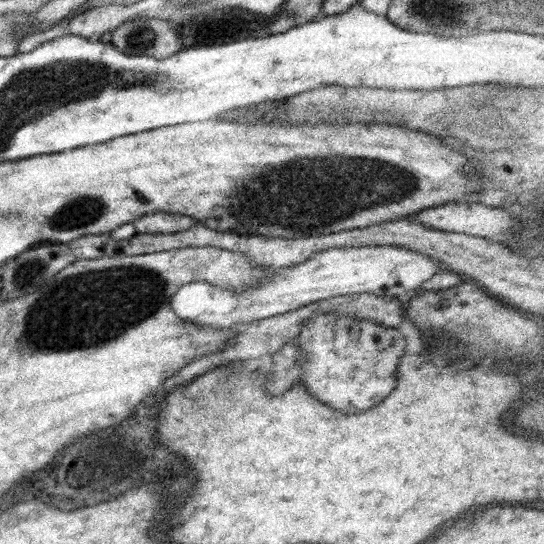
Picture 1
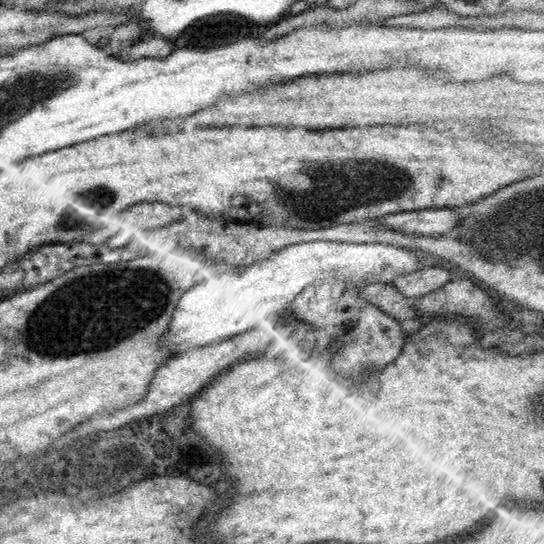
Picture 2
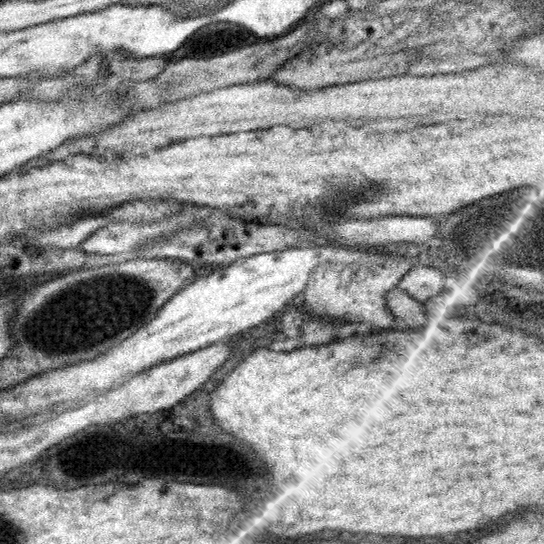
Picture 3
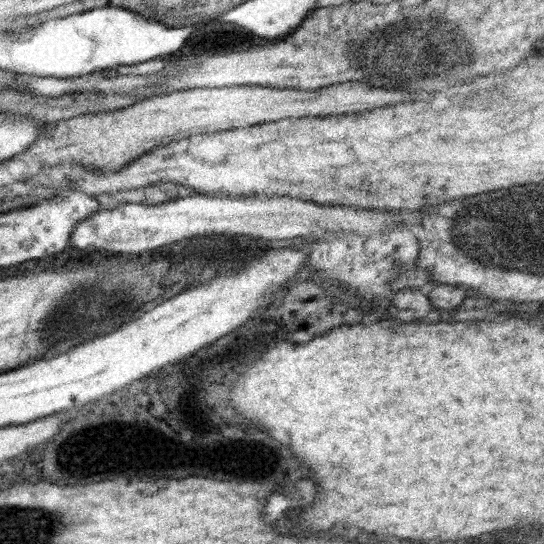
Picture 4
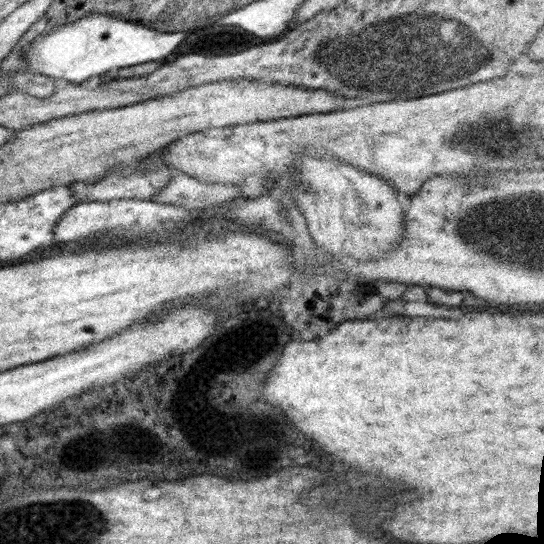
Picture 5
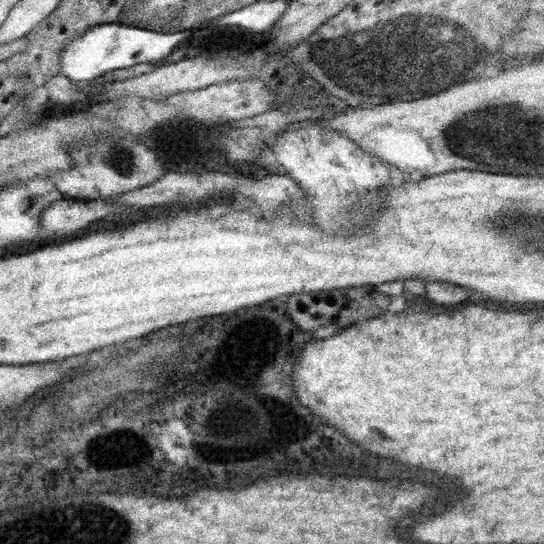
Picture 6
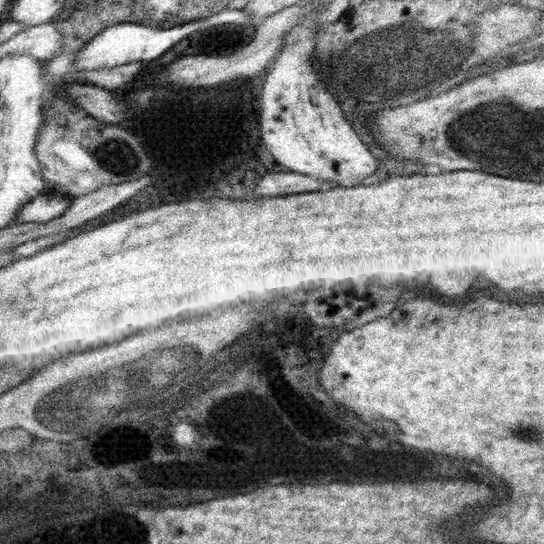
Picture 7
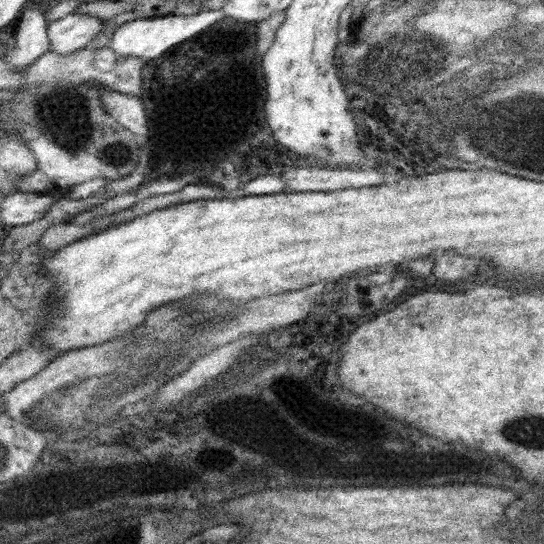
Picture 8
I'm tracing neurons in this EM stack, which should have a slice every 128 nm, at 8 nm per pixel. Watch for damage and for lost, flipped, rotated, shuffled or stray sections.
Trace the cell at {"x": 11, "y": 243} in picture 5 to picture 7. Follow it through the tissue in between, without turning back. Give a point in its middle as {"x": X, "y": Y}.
{"x": 10, "y": 178}

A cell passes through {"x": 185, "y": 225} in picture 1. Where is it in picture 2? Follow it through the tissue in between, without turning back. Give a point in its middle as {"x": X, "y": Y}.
{"x": 146, "y": 216}

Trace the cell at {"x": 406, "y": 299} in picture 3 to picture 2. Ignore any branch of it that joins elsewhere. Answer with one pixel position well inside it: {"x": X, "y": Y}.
{"x": 383, "y": 296}

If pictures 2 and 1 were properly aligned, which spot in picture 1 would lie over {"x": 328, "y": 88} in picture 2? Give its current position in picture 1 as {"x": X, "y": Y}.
{"x": 333, "y": 91}

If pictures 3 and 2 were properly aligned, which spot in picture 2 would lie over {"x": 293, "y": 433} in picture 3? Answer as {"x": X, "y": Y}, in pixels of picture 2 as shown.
{"x": 301, "y": 433}

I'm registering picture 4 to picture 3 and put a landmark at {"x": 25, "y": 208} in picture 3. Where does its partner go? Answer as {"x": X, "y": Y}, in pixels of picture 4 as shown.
{"x": 28, "y": 205}

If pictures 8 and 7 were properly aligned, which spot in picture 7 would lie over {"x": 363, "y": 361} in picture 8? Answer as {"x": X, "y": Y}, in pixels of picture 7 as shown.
{"x": 367, "y": 360}

